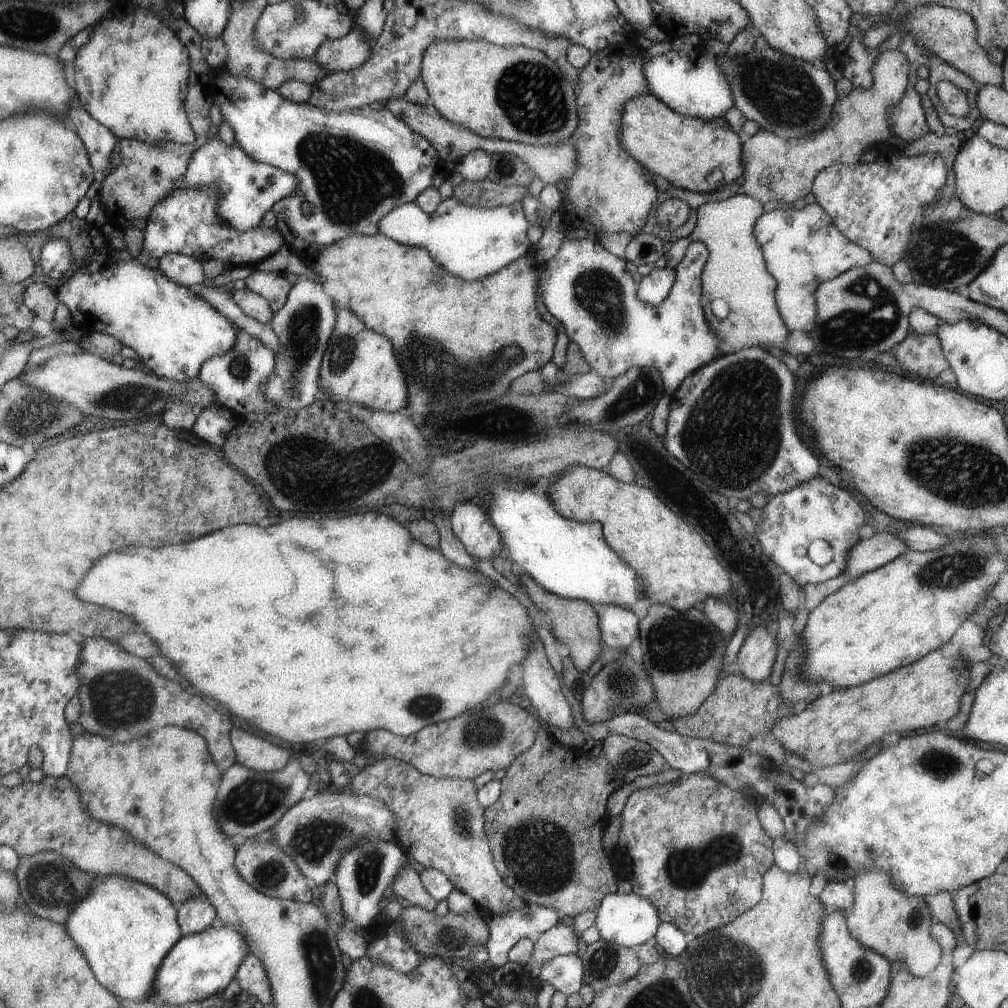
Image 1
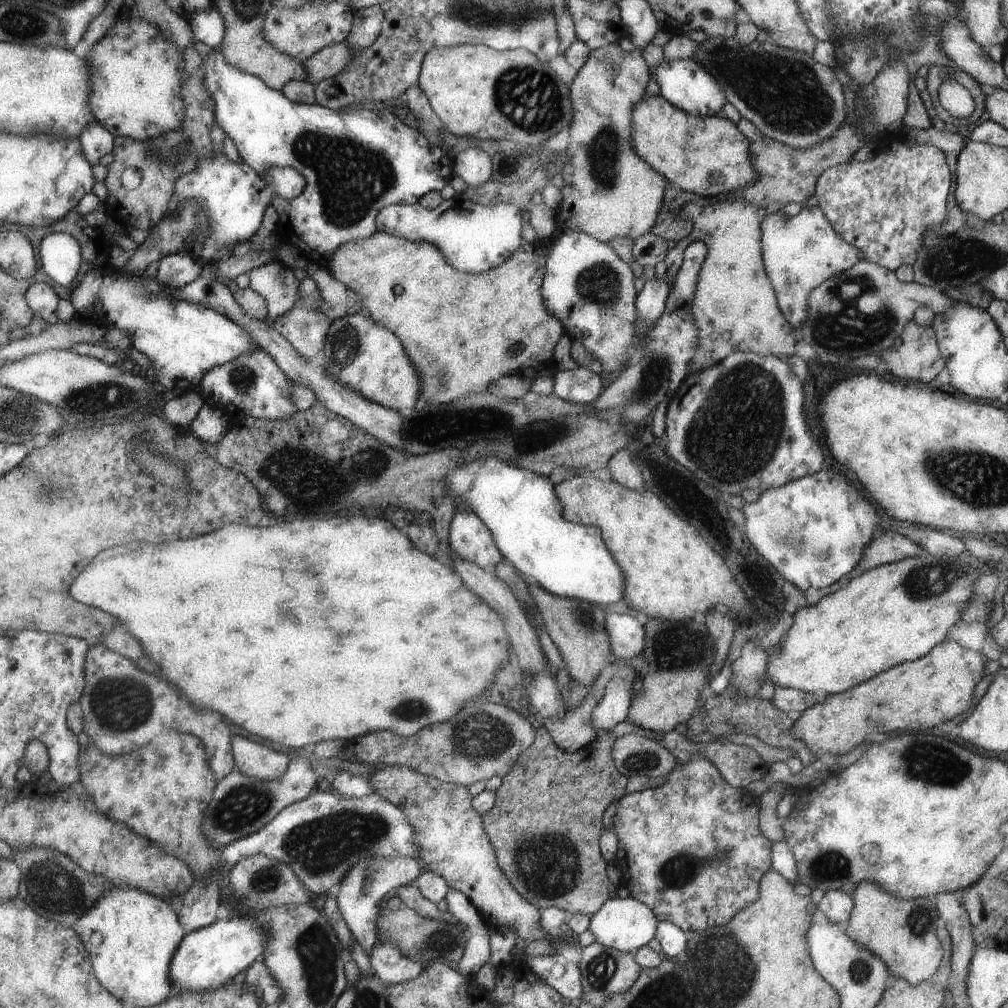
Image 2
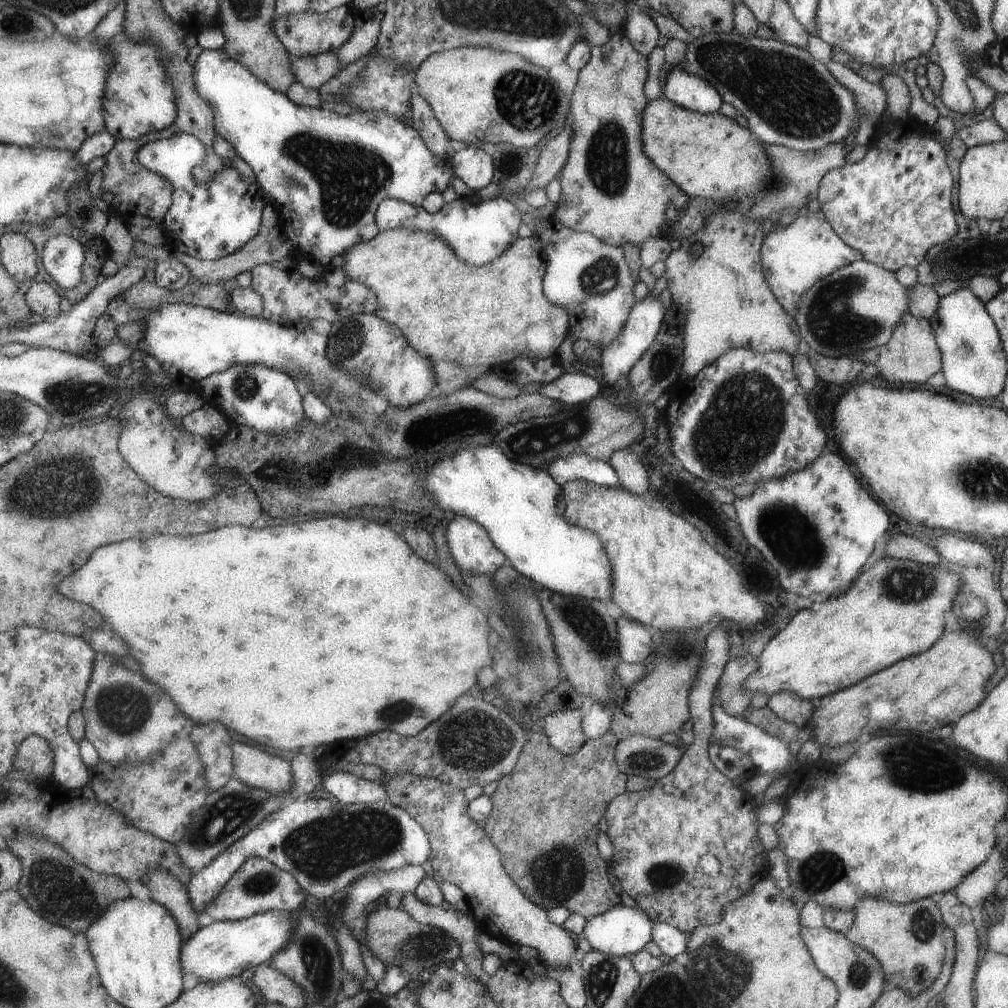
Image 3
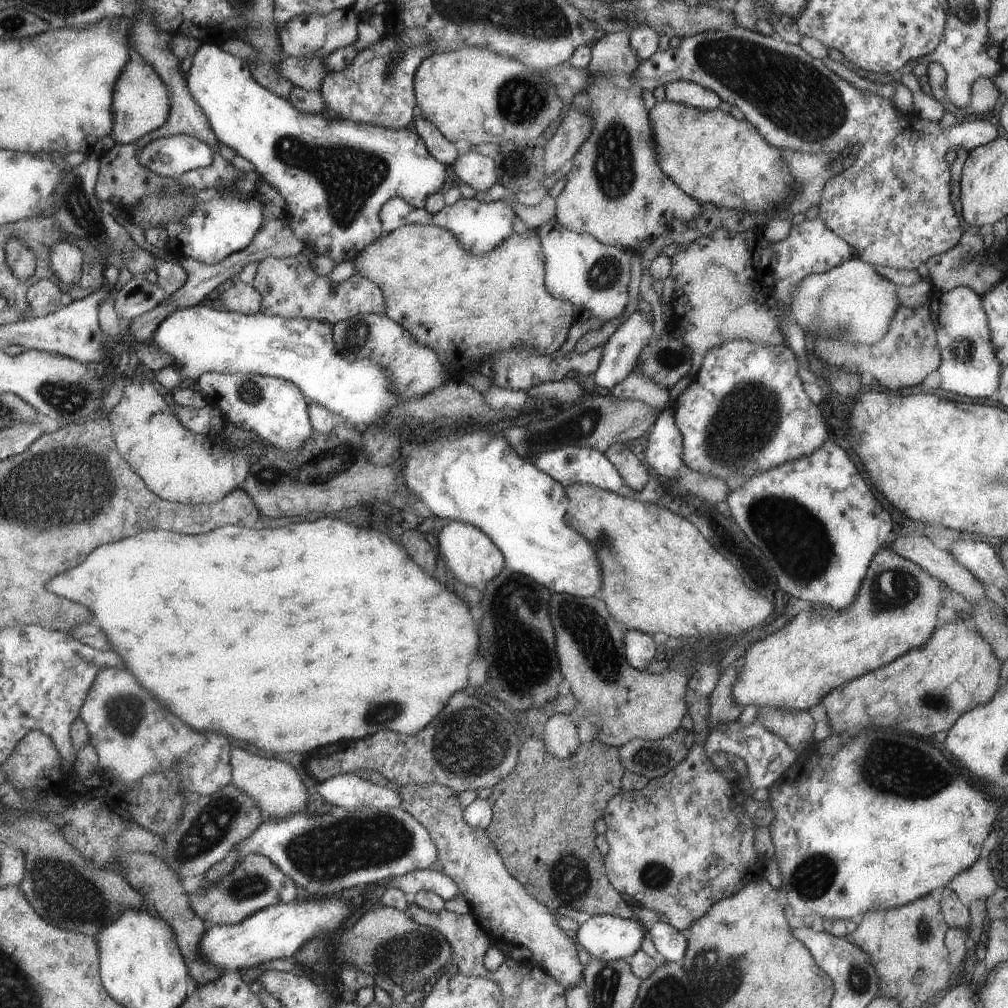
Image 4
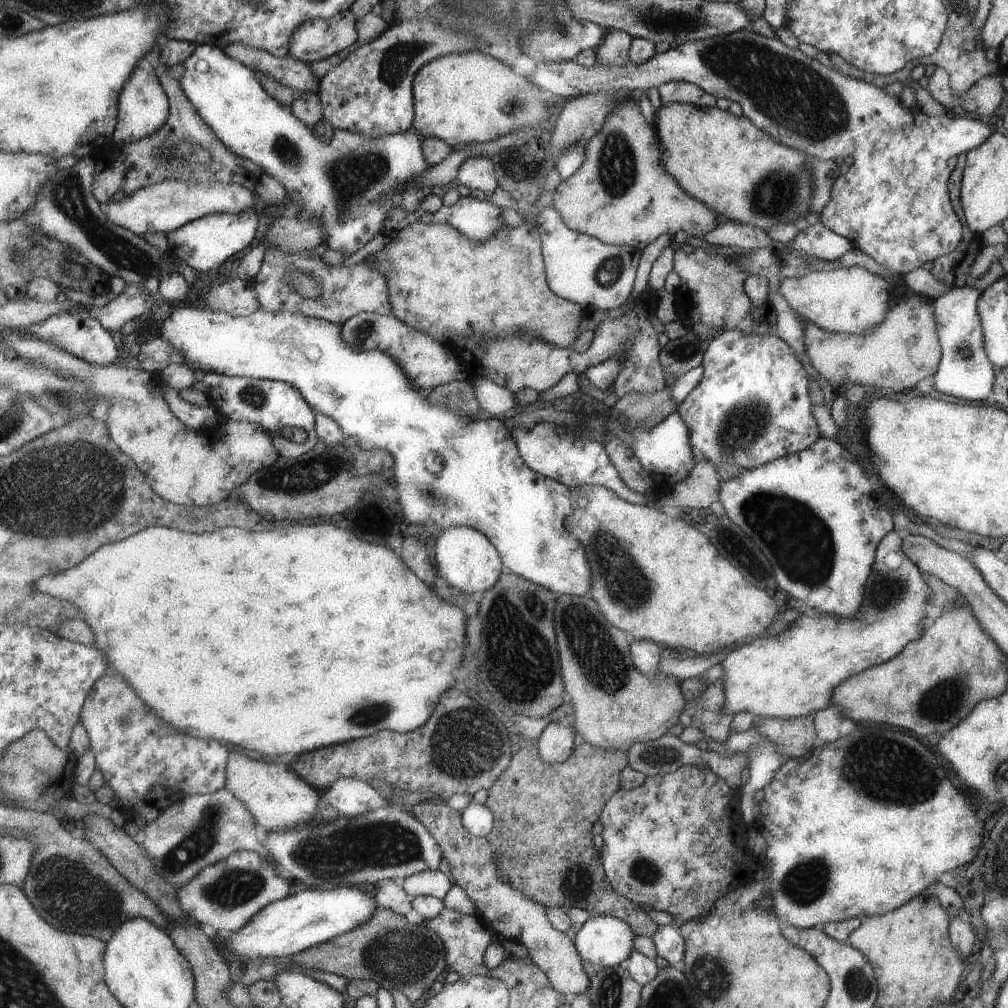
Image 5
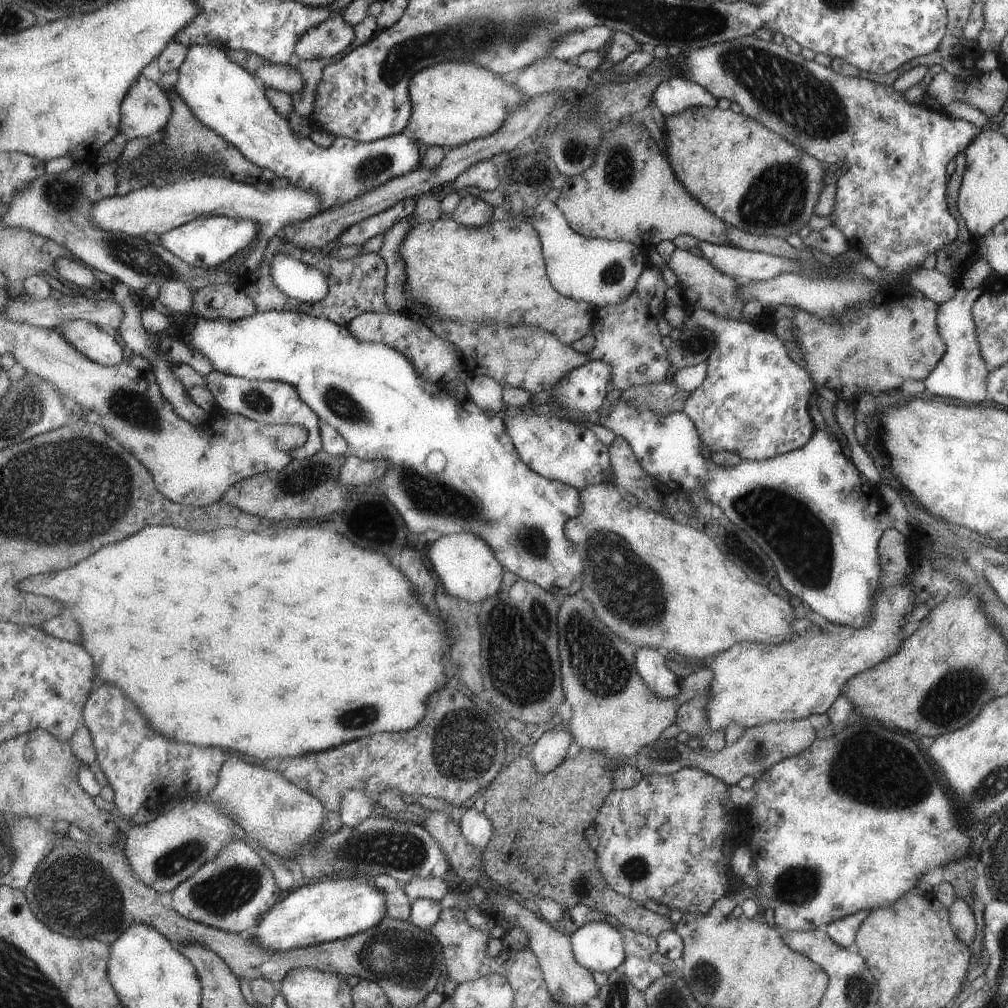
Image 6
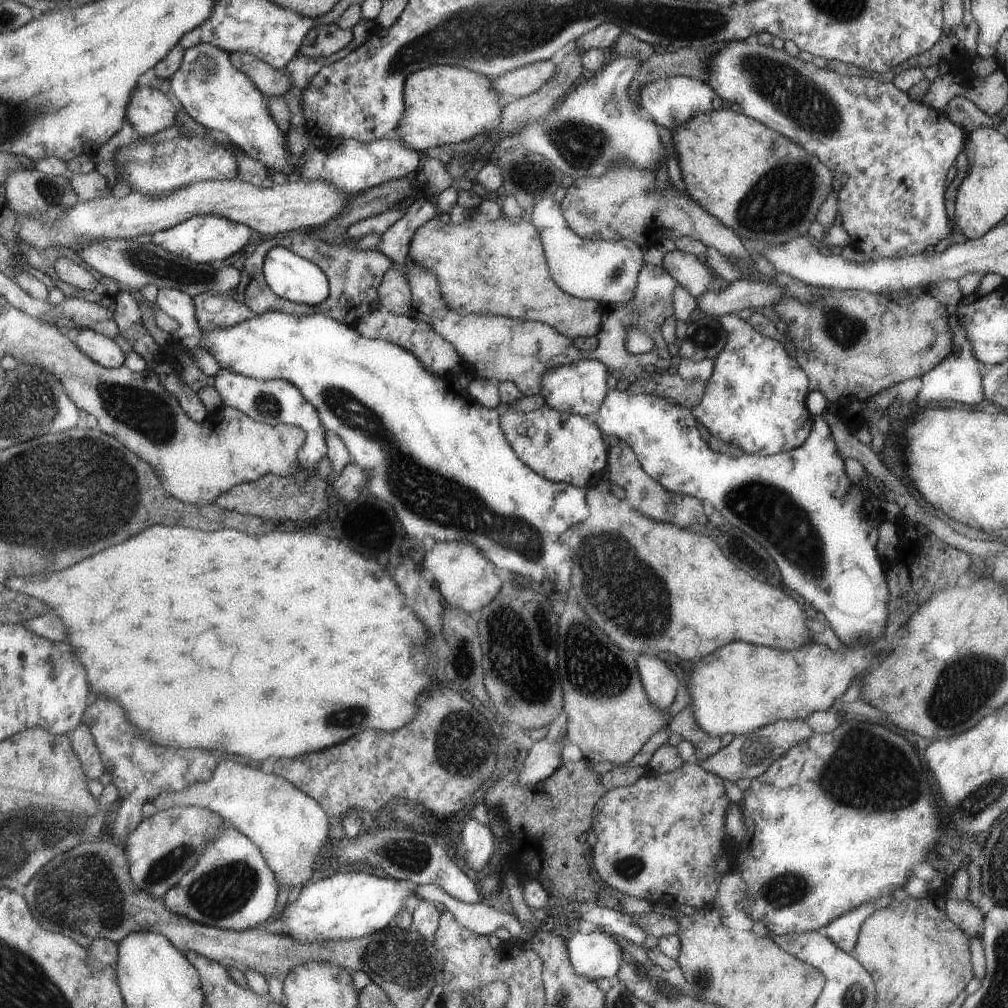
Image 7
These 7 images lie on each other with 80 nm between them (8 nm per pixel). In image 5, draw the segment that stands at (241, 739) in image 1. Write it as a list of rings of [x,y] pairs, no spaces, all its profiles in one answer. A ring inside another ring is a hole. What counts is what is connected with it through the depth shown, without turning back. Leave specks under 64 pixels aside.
[[[234,747],[228,752],[228,764],[226,766],[226,779],[223,788],[226,788],[231,795],[244,802],[244,807],[252,814],[254,826],[259,825],[266,833],[275,829],[292,829],[297,825],[311,822],[311,814],[315,812],[318,794],[301,777],[298,777],[287,764],[269,764],[262,760],[254,760],[245,757],[236,751]]]

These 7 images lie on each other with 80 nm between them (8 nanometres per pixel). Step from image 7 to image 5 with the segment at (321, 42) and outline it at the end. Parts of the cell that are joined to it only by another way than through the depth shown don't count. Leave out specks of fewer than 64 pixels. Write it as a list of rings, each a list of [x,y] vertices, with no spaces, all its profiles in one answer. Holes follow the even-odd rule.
[[[349,9],[329,18],[307,19],[293,29],[287,55],[309,64],[347,49],[357,40],[355,21]]]

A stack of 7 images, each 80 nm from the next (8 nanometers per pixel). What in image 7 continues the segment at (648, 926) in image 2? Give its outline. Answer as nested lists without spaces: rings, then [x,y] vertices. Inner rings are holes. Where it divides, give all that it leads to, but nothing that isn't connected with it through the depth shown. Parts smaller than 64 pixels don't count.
[[[595,929],[587,934],[575,933],[566,942],[568,959],[572,969],[592,981],[598,978],[614,979],[623,964],[622,948],[613,937]]]

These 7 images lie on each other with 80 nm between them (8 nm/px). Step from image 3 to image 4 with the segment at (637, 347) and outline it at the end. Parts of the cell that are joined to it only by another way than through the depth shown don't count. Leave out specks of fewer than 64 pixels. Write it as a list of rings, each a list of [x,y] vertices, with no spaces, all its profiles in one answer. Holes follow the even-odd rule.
[[[636,309],[627,319],[617,327],[611,339],[602,346],[600,362],[595,372],[593,380],[597,390],[611,390],[614,384],[621,382],[637,366],[640,352],[653,340],[652,318],[647,314],[641,314]]]

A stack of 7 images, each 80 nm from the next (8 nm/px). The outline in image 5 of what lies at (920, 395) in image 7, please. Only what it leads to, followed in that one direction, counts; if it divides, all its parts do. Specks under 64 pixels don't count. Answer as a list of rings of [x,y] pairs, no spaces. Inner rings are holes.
[[[955,287],[949,289],[933,300],[933,314],[936,319],[936,333],[940,341],[940,364],[936,373],[932,374],[932,388],[967,400],[981,402],[990,398],[992,384],[996,376],[993,363],[984,349],[984,339],[977,302],[980,292],[971,287]]]

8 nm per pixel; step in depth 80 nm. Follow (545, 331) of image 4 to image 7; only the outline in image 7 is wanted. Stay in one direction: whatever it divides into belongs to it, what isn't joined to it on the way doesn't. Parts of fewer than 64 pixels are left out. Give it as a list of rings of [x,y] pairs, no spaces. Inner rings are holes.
[[[502,214],[495,221],[467,218],[460,224],[453,224],[444,217],[433,217],[418,226],[413,233],[408,244],[408,258],[418,267],[422,266],[437,277],[443,300],[453,311],[539,321],[553,327],[571,341],[577,337],[592,337],[600,328],[600,304],[565,294],[548,273],[540,233],[531,221]]]

